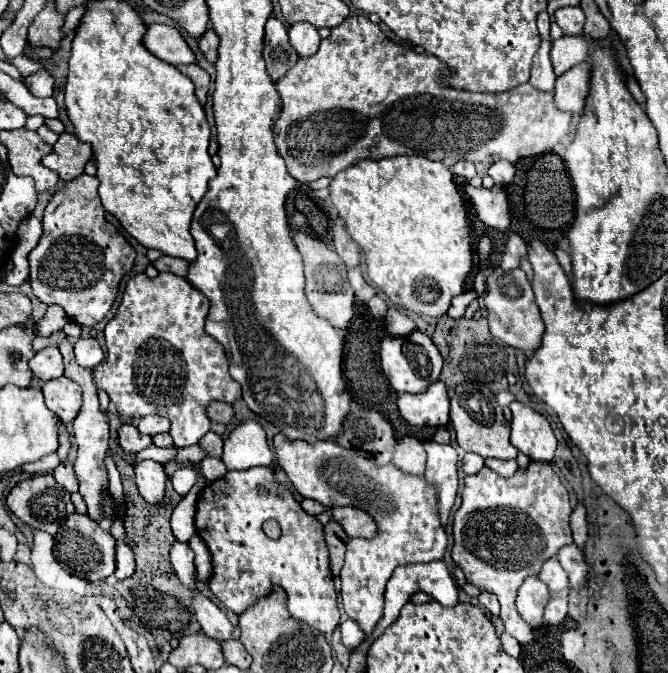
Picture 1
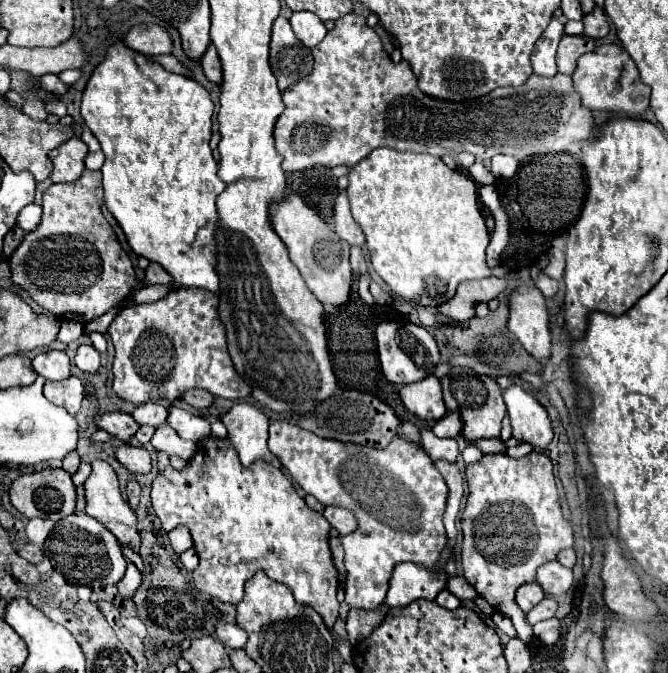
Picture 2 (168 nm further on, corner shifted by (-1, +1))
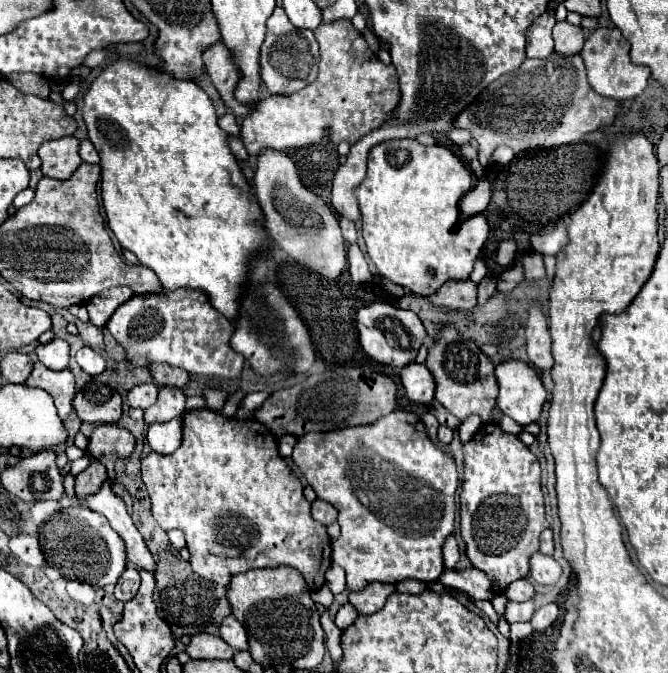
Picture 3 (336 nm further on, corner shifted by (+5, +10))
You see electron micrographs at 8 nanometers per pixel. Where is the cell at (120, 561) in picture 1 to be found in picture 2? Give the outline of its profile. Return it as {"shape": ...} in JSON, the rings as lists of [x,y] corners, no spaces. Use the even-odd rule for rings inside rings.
{"shape":[[[129,561],[127,563],[127,571],[125,571],[125,577],[117,583],[117,587],[119,587],[119,593],[123,595],[123,597],[133,597],[133,593],[135,593],[135,589],[139,587],[139,583],[141,583],[141,571]]]}

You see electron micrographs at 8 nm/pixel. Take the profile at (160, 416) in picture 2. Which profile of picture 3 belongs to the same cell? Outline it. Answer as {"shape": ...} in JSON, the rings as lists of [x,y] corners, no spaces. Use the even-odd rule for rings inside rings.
{"shape":[[[147,382],[147,384],[139,384],[139,386],[133,386],[127,394],[127,402],[131,408],[149,408],[155,400],[157,400],[157,386]]]}

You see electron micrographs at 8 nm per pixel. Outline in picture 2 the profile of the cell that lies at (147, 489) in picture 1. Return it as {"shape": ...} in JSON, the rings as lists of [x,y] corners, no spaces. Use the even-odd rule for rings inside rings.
{"shape":[[[121,445],[121,447],[117,447],[117,459],[131,473],[149,473],[151,471],[151,457],[143,447]]]}

